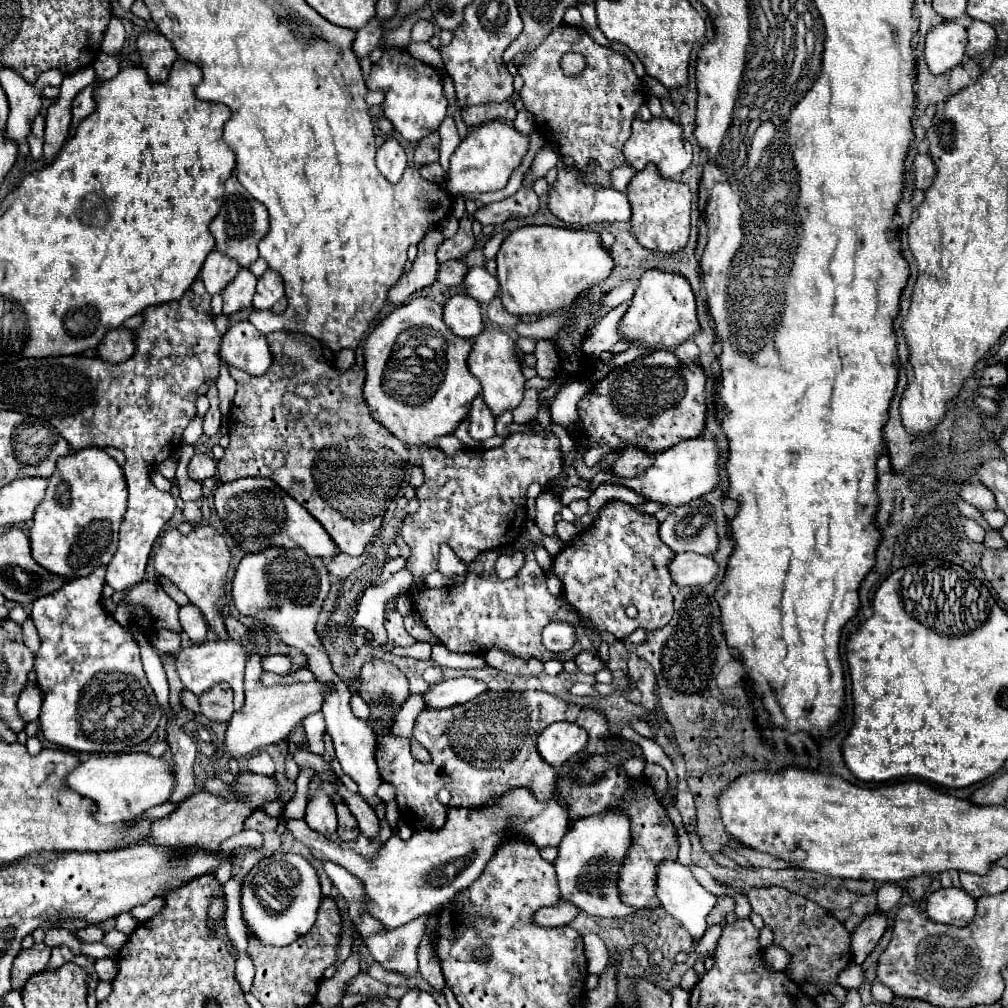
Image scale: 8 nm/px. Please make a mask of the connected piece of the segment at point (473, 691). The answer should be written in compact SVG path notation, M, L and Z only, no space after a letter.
M462 676L454 680L442 680L440 684L424 692L424 700L426 700L426 708L448 708L470 702L476 696L484 694L486 690L488 690L486 682Z

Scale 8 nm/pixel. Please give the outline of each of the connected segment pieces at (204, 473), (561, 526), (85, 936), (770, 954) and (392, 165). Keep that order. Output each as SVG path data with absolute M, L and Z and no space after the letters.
M196 454L188 464L188 476L192 480L204 482L206 478L212 478L216 474L216 462L208 454Z
M560 520L560 522L556 522L556 534L558 534L558 538L560 538L560 540L570 542L570 540L578 534L578 530L574 528L574 524Z
M90 924L90 926L82 928L82 932L78 932L78 938L80 938L82 942L100 942L102 936L104 936L102 928L100 928L100 926L94 926L94 924Z
M770 946L764 950L764 964L770 968L770 970L784 970L788 966L790 958L784 950L778 950L776 946Z
M386 138L386 142L376 152L376 166L386 176L388 182L398 182L406 168L406 152L396 138Z

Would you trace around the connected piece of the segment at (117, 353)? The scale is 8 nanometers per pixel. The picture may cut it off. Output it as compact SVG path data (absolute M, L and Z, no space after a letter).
M110 330L96 350L96 356L104 362L124 362L134 354L134 334L132 330Z

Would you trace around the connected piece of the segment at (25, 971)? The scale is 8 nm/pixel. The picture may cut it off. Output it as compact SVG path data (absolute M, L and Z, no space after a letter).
M44 942L34 944L30 950L22 950L12 966L12 988L20 990L24 988L26 980L38 972L42 972L50 960L52 948Z

